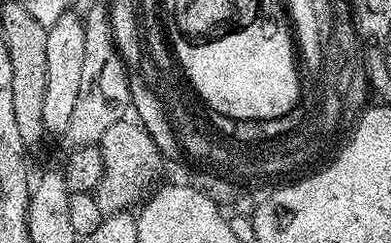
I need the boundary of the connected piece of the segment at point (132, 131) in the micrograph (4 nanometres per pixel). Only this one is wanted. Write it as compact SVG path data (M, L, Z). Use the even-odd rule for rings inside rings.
M135 115L114 123L114 127L110 127L106 135L102 135L98 152L104 160L104 174L95 182L94 196L98 211L102 211L104 218L139 206L153 192L154 186L161 180L160 172L166 166L164 157L147 133L146 127Z

